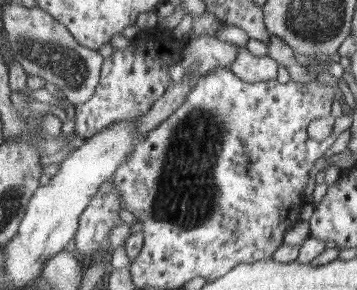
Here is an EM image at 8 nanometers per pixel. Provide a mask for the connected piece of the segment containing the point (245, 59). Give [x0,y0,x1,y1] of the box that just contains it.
[230,47,277,84]

